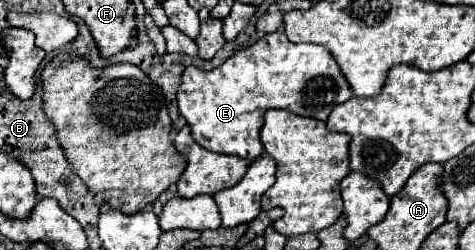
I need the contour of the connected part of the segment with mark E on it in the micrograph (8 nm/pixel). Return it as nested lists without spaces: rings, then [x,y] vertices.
[[[282,30],[260,38],[210,72],[188,66],[176,94],[180,114],[188,120],[192,136],[200,146],[250,162],[264,152],[260,128],[266,110],[284,108],[298,116],[326,120],[334,106],[352,96],[350,84],[324,46],[292,44]]]

